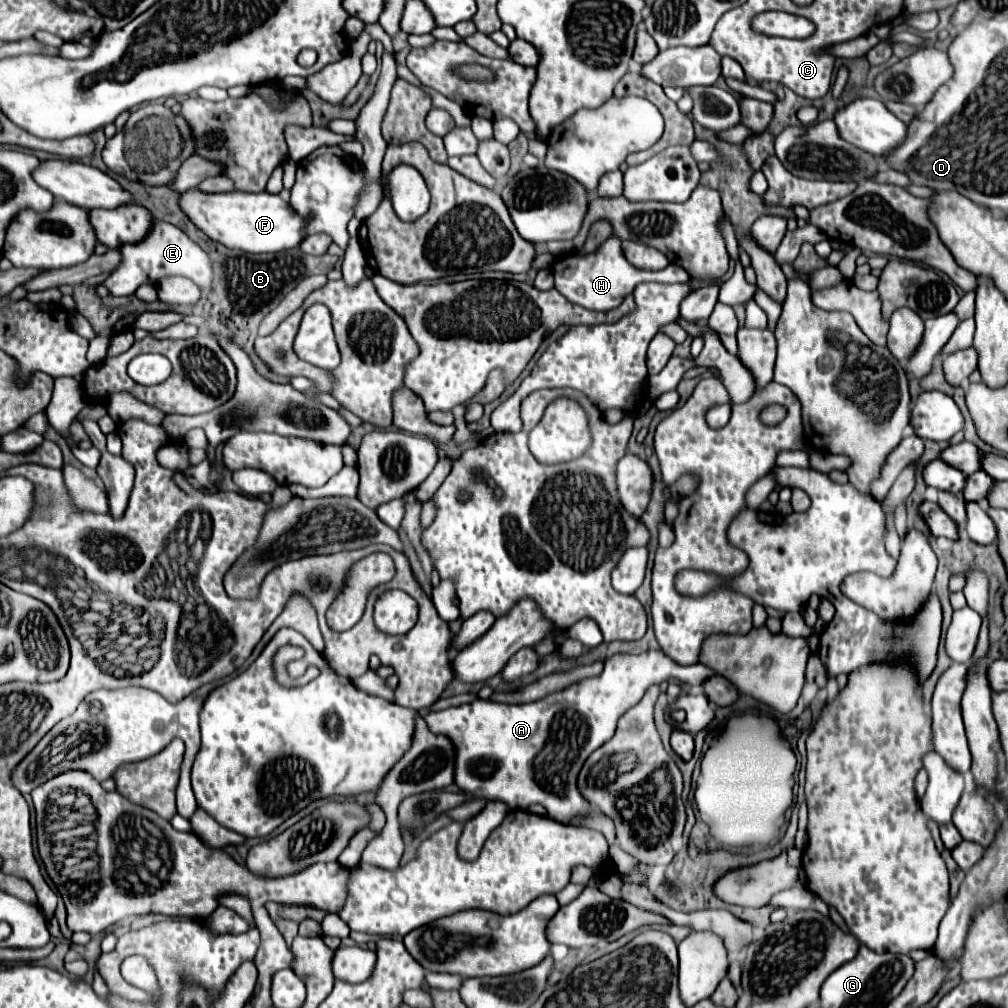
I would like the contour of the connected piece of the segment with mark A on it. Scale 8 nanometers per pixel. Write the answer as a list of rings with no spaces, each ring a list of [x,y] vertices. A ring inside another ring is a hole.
[[[647,651],[643,655],[613,655],[605,659],[605,667],[601,675],[577,681],[559,693],[549,693],[543,701],[521,703],[521,705],[505,705],[485,699],[475,699],[473,703],[449,707],[443,711],[427,713],[425,721],[431,733],[443,733],[455,741],[455,785],[473,795],[485,799],[499,799],[507,803],[511,809],[527,809],[533,803],[539,803],[547,809],[549,817],[569,825],[571,819],[593,811],[593,807],[583,799],[577,789],[577,775],[585,763],[585,759],[607,743],[617,727],[617,719],[645,695],[651,683],[661,683],[665,679],[679,679],[681,683],[689,683],[691,687],[701,687],[705,679],[715,675],[711,669],[695,669],[681,667],[671,661],[661,651]]]

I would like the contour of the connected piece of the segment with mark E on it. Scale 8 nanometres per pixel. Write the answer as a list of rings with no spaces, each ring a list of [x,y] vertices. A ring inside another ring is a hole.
[[[153,221],[151,233],[143,241],[127,243],[127,245],[121,245],[119,249],[123,253],[123,261],[121,261],[119,269],[103,281],[103,285],[109,289],[111,295],[133,295],[139,285],[143,285],[143,283],[155,285],[161,277],[167,277],[167,275],[189,277],[191,281],[195,281],[201,287],[203,293],[211,289],[213,271],[211,271],[209,255],[203,253],[203,249],[197,243],[193,243],[179,227],[175,227],[171,223]]]

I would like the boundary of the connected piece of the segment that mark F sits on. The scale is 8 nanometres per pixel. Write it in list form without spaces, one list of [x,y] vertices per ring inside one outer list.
[[[191,189],[187,193],[179,193],[179,207],[187,217],[191,217],[191,223],[199,227],[209,239],[219,241],[221,245],[227,245],[231,249],[243,249],[247,253],[273,253],[273,251],[285,251],[299,247],[301,243],[301,227],[303,221],[301,217],[285,203],[279,195],[271,195],[267,191],[263,193],[243,193],[243,191],[233,191],[233,193],[203,193],[197,189]]]

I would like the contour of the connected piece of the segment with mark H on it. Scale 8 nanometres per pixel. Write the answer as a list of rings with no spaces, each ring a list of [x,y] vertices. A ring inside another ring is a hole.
[[[611,235],[599,249],[597,253],[591,255],[575,255],[569,253],[563,259],[557,259],[553,265],[553,275],[555,275],[555,289],[567,297],[569,301],[573,301],[575,305],[583,305],[585,309],[591,311],[607,311],[607,309],[615,309],[619,307],[619,303],[623,303],[623,299],[633,293],[633,289],[639,283],[687,283],[689,275],[687,271],[683,271],[679,265],[669,263],[665,269],[661,271],[643,271],[633,267],[623,251],[621,251],[621,241]]]

